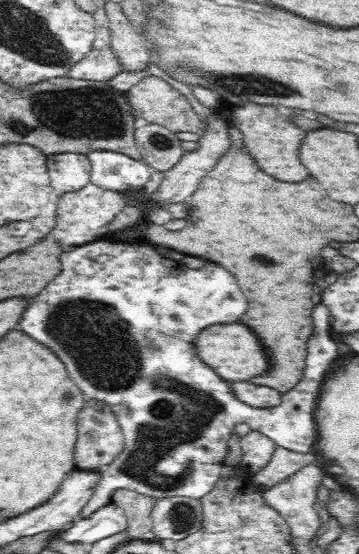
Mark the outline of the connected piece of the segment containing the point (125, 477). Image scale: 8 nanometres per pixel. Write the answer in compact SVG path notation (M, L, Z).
M104 236L91 243L87 243L81 246L66 249L62 255L62 270L59 276L56 276L52 282L43 288L37 296L32 298L32 301L27 306L27 310L23 312L21 320L19 320L16 330L20 330L23 334L27 334L29 338L33 338L35 342L39 342L41 346L49 348L51 353L55 354L63 364L69 378L81 388L85 398L95 399L101 403L105 403L106 406L113 411L115 418L117 419L118 426L121 429L123 436L124 447L122 451L108 464L100 470L101 480L97 484L97 488L94 490L93 497L89 500L89 503L83 507L79 517L87 518L93 511L101 508L103 505L111 503L112 494L120 489L129 489L144 494L145 496L153 497L156 500L161 498L171 498L173 496L183 496L191 499L197 499L205 496L208 493L214 482L221 476L221 472L224 468L224 460L227 452L227 441L233 428L236 424L244 422L248 424L251 430L255 430L265 435L267 438L273 441L273 444L289 449L295 452L309 452L309 444L313 444L313 418L311 418L311 412L313 412L313 396L317 396L317 384L321 384L321 376L325 376L329 364L337 358L337 342L335 338L332 338L333 332L331 332L331 324L329 323L329 311L326 310L324 304L317 304L313 309L313 330L307 338L307 356L305 356L305 370L303 370L303 378L297 386L293 386L287 392L281 394L280 403L277 406L271 408L251 408L247 404L238 402L234 398L232 392L230 392L229 382L221 380L209 367L205 367L201 360L197 360L197 354L192 347L192 340L194 336L205 327L214 324L233 324L239 322L243 318L243 314L247 312L247 298L245 294L241 292L237 280L233 278L233 274L223 268L223 266L217 266L217 264L211 264L207 262L205 266L201 266L200 269L191 269L185 266L185 264L179 264L179 262L162 258L157 255L151 245L143 243L135 243L135 246L125 243L111 243Z

